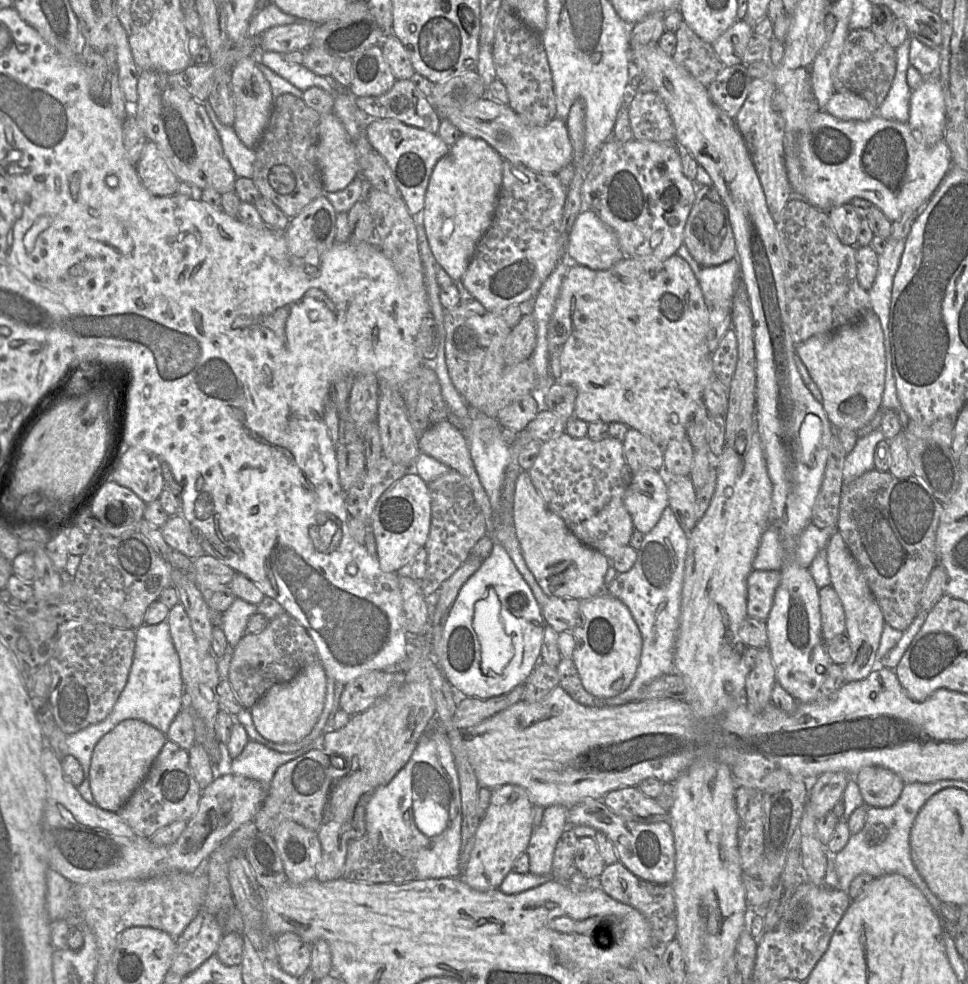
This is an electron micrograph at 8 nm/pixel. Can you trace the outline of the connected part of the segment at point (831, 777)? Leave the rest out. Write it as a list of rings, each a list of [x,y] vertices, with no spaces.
[[[824,772],[815,779],[806,807],[816,818],[831,811],[842,800],[850,776],[845,772]]]

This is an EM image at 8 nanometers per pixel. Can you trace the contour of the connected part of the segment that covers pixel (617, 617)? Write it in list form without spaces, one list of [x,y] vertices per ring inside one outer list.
[[[602,592],[581,601],[579,623],[571,630],[575,648],[572,659],[587,692],[609,698],[624,692],[635,677],[642,653],[642,637],[628,607]]]

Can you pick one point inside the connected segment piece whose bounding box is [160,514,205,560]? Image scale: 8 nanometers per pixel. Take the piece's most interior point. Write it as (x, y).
(177, 532)

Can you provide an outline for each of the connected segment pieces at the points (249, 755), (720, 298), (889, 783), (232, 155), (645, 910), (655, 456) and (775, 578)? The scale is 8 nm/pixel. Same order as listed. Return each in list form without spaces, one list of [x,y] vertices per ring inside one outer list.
[[[249,739],[243,751],[237,757],[230,758],[229,771],[255,779],[269,789],[272,778],[281,765],[319,745],[320,741],[314,746],[308,746],[293,753],[280,753]]]
[[[682,244],[676,253],[691,267],[705,303],[709,308],[732,308],[733,296],[740,281],[740,264],[737,258],[718,266],[700,266]]]
[[[883,767],[862,768],[854,779],[865,806],[888,808],[898,800],[905,785],[894,772]]]
[[[203,102],[205,109],[219,135],[223,151],[237,177],[252,178],[255,150],[245,146],[232,126],[222,124],[209,102]]]
[[[619,861],[605,866],[598,878],[603,891],[613,899],[637,909],[646,919],[651,931],[651,950],[662,955],[677,932],[676,906],[671,884],[657,884],[643,880],[629,871]]]
[[[629,428],[625,435],[623,451],[632,474],[650,469],[663,471],[663,447],[634,428]]]
[[[752,570],[747,577],[747,614],[766,622],[780,584],[780,571]]]

